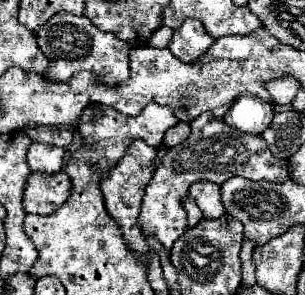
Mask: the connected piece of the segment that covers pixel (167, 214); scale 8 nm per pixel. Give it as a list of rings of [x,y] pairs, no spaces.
[[[202,113],[192,123],[190,137],[168,149],[162,157],[160,165],[156,167],[154,177],[150,179],[144,199],[142,211],[138,217],[138,225],[144,235],[156,237],[166,251],[172,249],[174,241],[186,231],[186,211],[180,205],[180,199],[188,193],[188,187],[194,181],[212,181],[222,185],[230,177],[244,177],[252,181],[268,179],[268,181],[286,181],[288,169],[286,161],[278,161],[266,147],[266,141],[260,135],[250,135],[232,129],[222,119],[214,117],[212,113]]]

